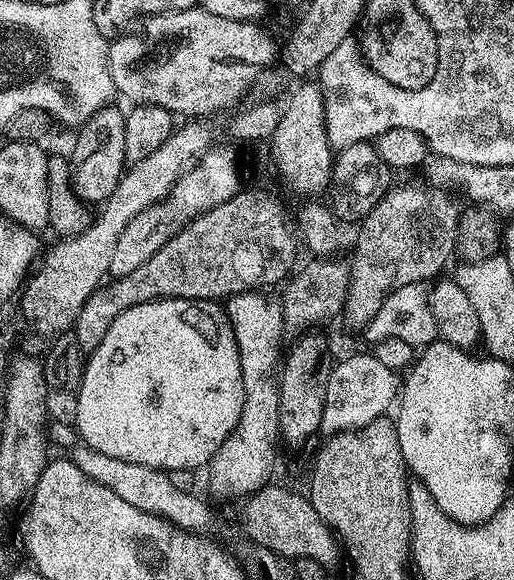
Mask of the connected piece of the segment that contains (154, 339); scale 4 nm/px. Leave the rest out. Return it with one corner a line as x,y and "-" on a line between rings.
152,299
133,305
133,309
125,309
121,317
109,325
107,331
98,336
99,344
95,347
92,355
88,354
83,368
83,380
77,388
77,415
73,424
78,432
78,438
98,453
106,456
121,458
122,461
137,462
138,465
155,467
164,472
173,469
189,469
195,471
199,466
210,464
215,450
229,437
241,417
241,405
243,404
243,374
239,364
237,353
237,341
235,330
226,310
218,302
210,299

